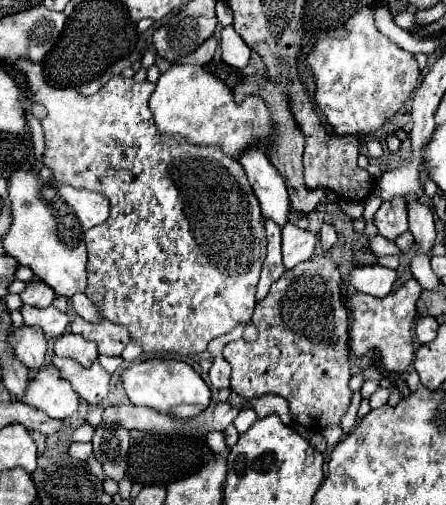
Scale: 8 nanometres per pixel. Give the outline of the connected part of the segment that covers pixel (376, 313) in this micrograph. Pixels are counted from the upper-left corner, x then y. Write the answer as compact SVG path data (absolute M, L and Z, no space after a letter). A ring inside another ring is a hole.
M408 280L402 288L388 294L388 298L372 298L368 294L354 294L350 298L350 348L358 358L368 350L380 350L380 366L388 372L404 372L414 360L412 322L416 316L416 300L422 292L418 280Z

